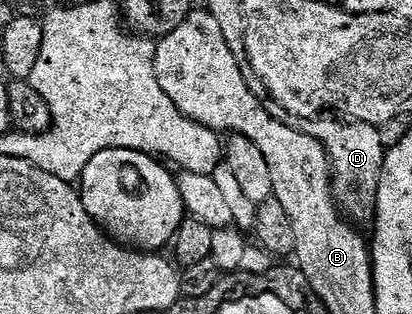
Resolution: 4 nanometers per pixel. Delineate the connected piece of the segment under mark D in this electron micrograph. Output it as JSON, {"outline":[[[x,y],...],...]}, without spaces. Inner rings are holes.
{"outline":[[[297,116],[293,123],[297,130],[323,143],[327,161],[331,164],[331,195],[334,196],[340,213],[356,226],[370,225],[375,218],[377,190],[385,155],[385,143],[383,144],[383,136],[379,133],[382,131],[374,124],[344,122],[339,118]]]}

